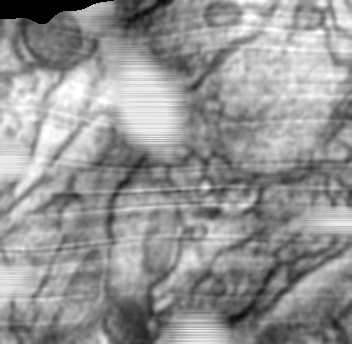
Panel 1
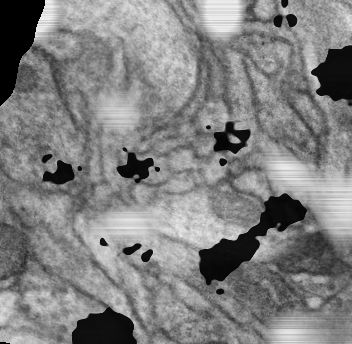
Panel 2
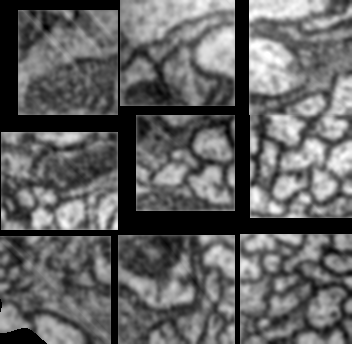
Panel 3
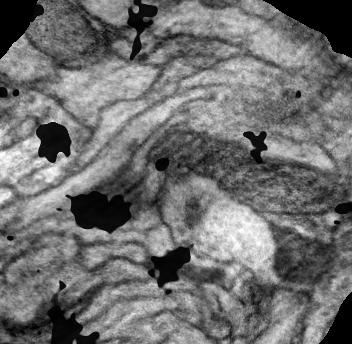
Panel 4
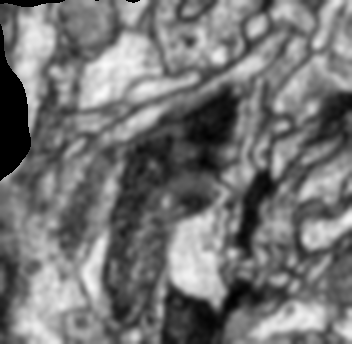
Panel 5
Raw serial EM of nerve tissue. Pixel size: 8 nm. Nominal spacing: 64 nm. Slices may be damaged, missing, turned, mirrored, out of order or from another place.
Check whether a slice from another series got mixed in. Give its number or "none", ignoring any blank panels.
3

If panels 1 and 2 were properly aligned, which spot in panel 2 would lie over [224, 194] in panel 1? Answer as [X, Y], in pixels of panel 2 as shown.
[204, 133]

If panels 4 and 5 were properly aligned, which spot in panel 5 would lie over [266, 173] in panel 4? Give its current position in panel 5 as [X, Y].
[126, 252]

